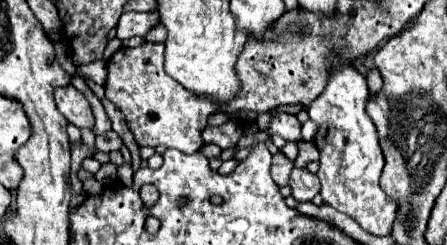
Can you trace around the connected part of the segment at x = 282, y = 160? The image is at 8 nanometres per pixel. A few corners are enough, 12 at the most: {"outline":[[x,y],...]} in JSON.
{"outline":[[282,153],[272,159],[272,179],[288,185],[292,161]]}

